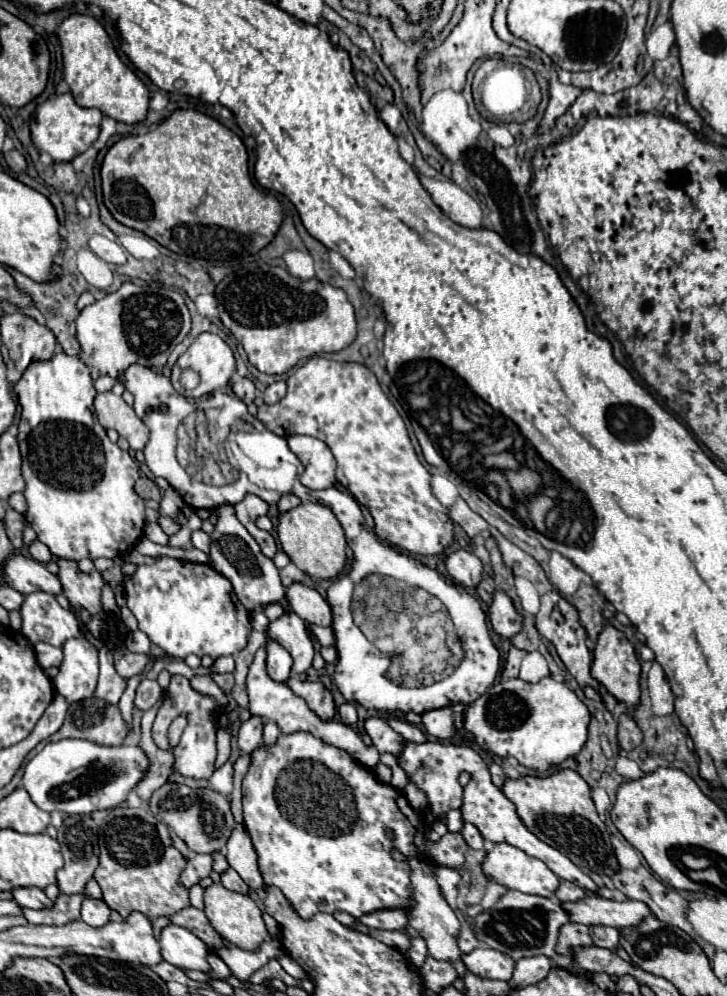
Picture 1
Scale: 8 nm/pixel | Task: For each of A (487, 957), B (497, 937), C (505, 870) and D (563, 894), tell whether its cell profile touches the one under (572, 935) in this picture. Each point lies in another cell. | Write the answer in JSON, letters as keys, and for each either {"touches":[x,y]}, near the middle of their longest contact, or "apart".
{"A":"apart","B":{"touches":[558,936]},"C":"apart","D":"apart"}

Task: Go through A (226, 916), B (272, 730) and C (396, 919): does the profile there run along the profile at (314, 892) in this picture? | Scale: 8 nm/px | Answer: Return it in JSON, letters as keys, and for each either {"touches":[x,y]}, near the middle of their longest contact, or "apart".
{"A":"apart","B":{"touches":[274,744]},"C":{"touches":[381,911]}}

